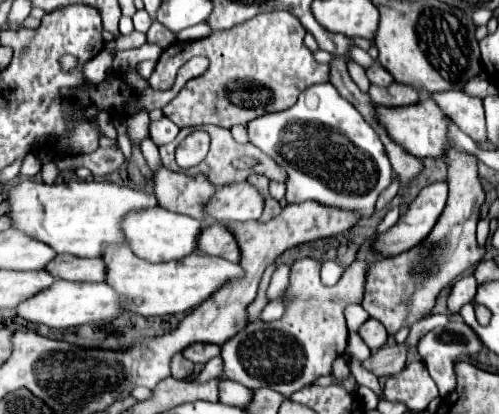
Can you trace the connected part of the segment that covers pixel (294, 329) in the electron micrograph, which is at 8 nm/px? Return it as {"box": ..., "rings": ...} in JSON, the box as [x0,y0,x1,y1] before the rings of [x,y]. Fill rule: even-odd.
{"box":[221,260,367,396],"rings":[[[297,260],[291,266],[289,284],[285,288],[285,314],[277,322],[263,322],[255,320],[245,330],[241,330],[237,336],[227,340],[221,346],[221,358],[223,358],[223,374],[229,380],[235,380],[251,390],[255,388],[273,388],[285,396],[291,396],[293,392],[309,386],[319,376],[331,374],[331,364],[337,356],[341,356],[347,347],[349,331],[344,317],[347,304],[361,302],[363,296],[363,284],[365,284],[365,268],[367,262],[353,262],[345,268],[341,280],[335,286],[325,286],[319,280],[319,262],[317,260]]]}

